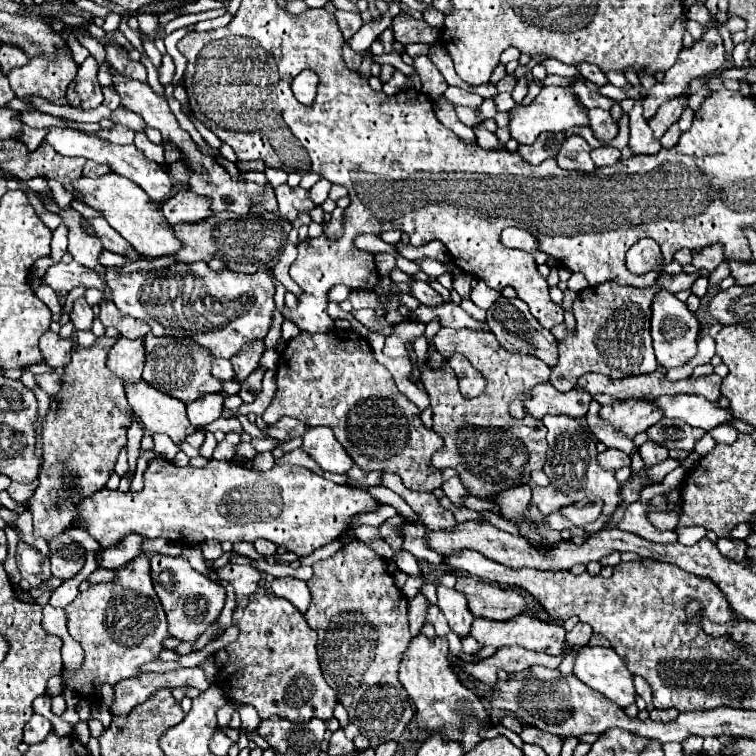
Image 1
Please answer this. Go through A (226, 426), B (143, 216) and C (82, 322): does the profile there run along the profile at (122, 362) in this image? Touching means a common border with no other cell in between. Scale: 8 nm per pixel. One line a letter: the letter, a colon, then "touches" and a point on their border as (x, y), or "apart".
A: apart
B: apart
C: apart

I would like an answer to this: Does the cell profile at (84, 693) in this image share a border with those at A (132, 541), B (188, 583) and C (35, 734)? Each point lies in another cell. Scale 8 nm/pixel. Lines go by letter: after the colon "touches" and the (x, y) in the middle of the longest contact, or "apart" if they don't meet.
A: touches (129, 561)
B: touches (158, 597)
C: apart

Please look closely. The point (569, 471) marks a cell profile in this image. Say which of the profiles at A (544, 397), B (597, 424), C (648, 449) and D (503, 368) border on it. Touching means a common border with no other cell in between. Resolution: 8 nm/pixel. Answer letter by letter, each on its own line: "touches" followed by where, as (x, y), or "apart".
A: touches (564, 415)
B: touches (590, 429)
C: apart
D: touches (546, 441)

